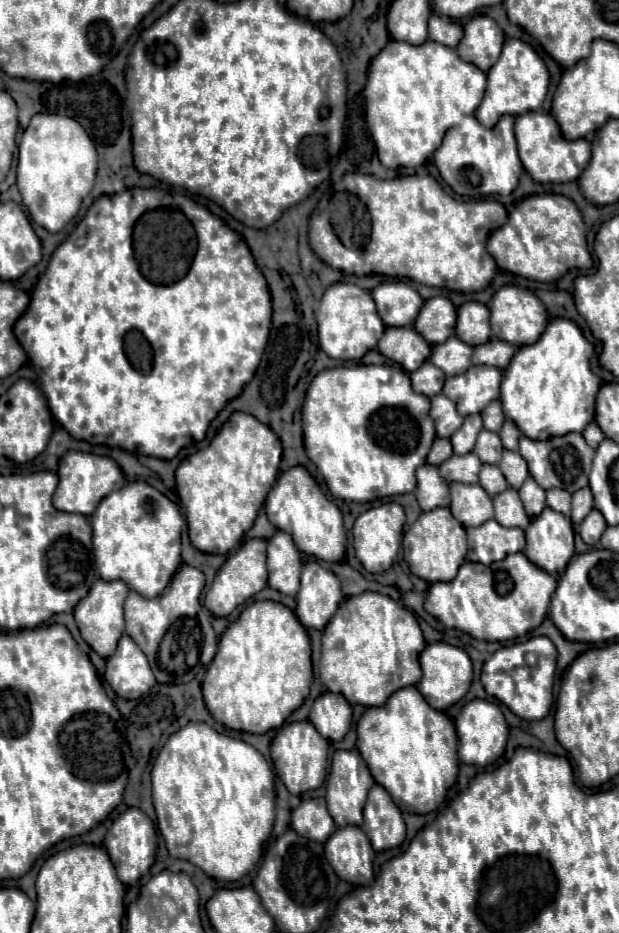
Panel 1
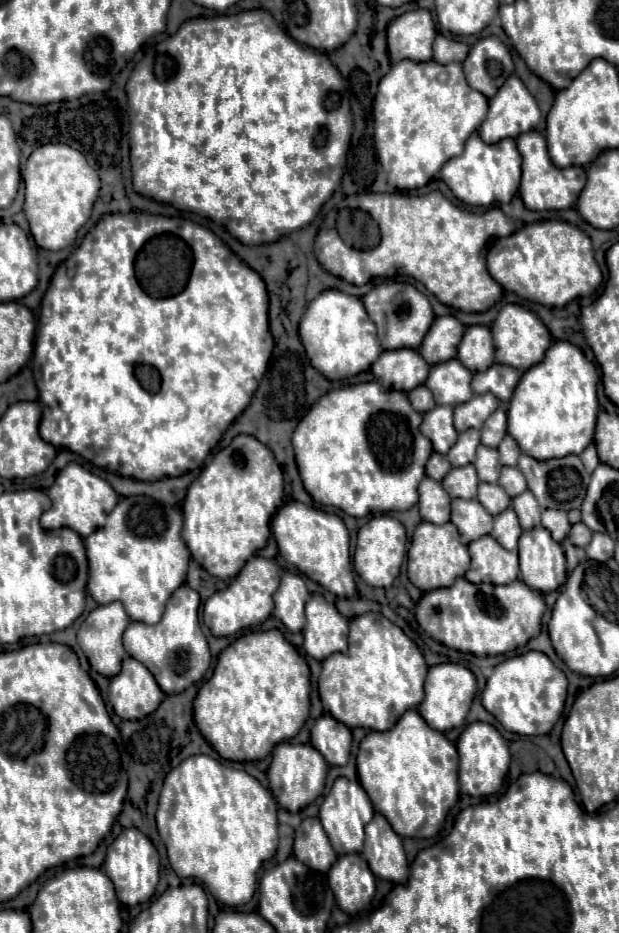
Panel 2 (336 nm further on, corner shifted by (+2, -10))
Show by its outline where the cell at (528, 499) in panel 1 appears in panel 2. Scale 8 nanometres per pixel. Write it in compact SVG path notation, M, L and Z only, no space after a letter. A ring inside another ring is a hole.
M524 491L522 495L512 499L512 509L516 511L520 525L524 531L538 527L540 525L540 515L542 515L542 507L536 503L536 497L530 491Z

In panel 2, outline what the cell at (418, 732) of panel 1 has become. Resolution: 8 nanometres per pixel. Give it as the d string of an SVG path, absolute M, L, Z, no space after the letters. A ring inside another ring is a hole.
M416 709L406 711L392 729L370 731L358 749L358 781L366 789L374 809L382 813L400 837L432 837L441 829L449 810L459 800L458 753L456 747L440 733L432 731Z

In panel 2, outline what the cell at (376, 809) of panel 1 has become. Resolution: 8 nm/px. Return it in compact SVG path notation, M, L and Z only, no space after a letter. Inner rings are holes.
M374 813L372 821L366 825L366 841L362 855L376 877L388 881L400 879L392 883L406 883L408 861L404 855L402 839L394 833L390 823L380 813Z

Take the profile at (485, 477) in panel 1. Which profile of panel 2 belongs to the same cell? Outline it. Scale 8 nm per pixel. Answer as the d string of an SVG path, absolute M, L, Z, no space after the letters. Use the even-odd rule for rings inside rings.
M480 483L478 501L484 505L484 509L490 515L498 515L500 511L510 507L512 499L506 495L506 491L500 485L496 485L496 483Z

